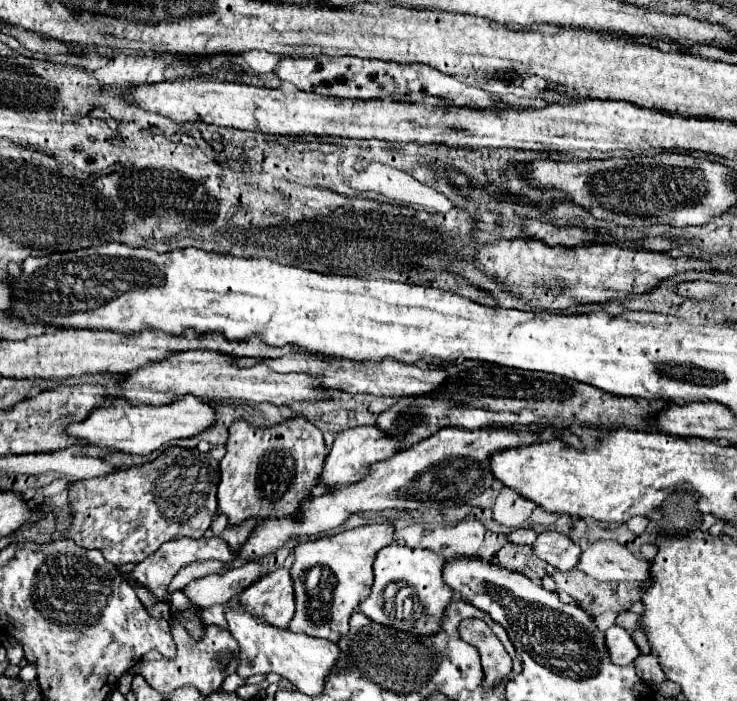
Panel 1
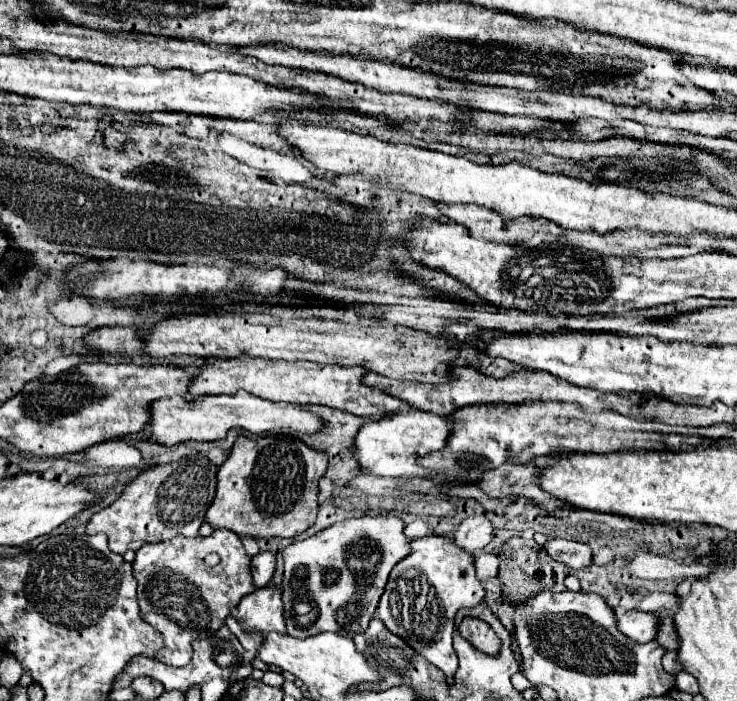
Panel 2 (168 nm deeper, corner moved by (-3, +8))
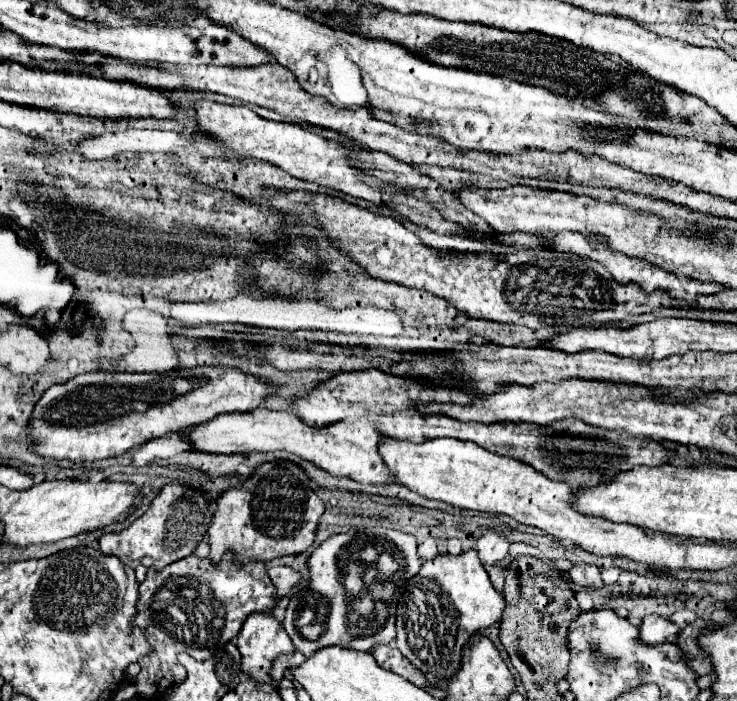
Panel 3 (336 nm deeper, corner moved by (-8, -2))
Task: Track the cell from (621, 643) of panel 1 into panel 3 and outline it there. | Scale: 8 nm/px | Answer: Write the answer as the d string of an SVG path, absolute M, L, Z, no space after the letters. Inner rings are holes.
M656 614L646 616L640 624L640 640L644 640L644 644L650 644L650 646L662 644L662 642L676 642L678 632L680 628L674 622Z

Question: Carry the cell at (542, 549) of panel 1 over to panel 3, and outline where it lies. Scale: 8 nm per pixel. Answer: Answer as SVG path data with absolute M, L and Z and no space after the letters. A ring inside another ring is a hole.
M578 564L578 566L570 568L568 576L570 576L570 580L574 584L584 586L584 588L600 588L600 586L604 586L602 578L600 578L600 570L594 564Z

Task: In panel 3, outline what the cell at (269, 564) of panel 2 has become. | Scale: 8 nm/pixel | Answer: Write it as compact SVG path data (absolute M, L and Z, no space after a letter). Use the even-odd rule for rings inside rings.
M274 566L268 570L268 576L276 588L276 598L282 598L292 586L300 582L300 574L290 566Z

